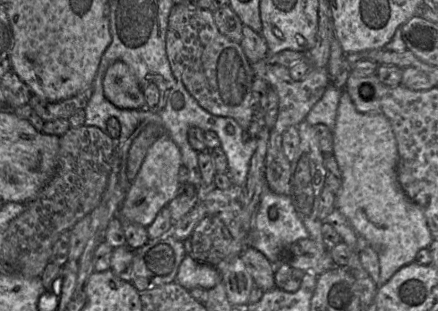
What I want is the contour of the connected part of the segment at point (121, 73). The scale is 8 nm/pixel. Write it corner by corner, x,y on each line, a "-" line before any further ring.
116,61
108,67
103,89
105,97
117,108
140,109
146,104
135,74
122,61

